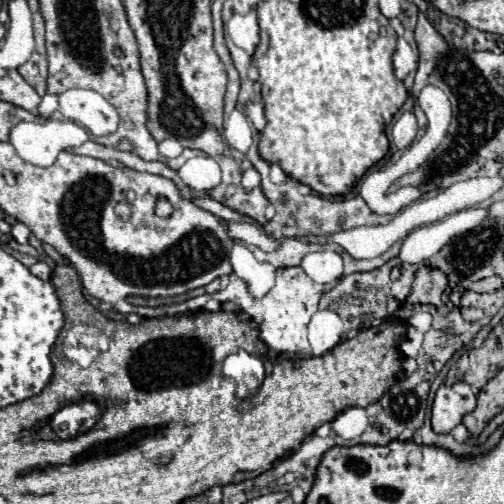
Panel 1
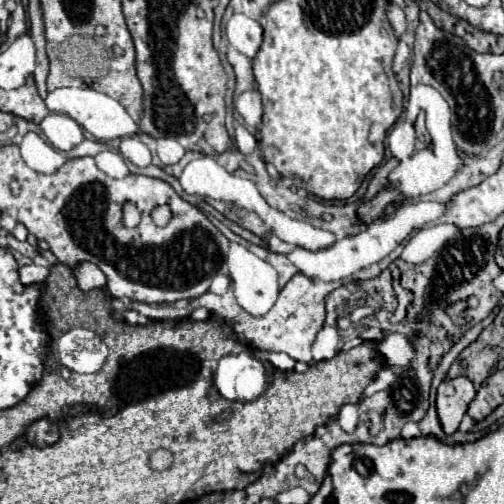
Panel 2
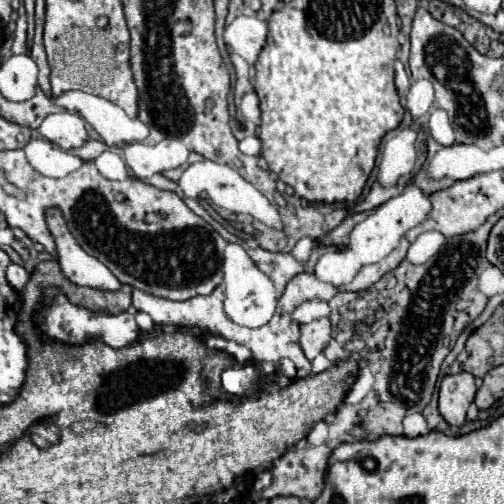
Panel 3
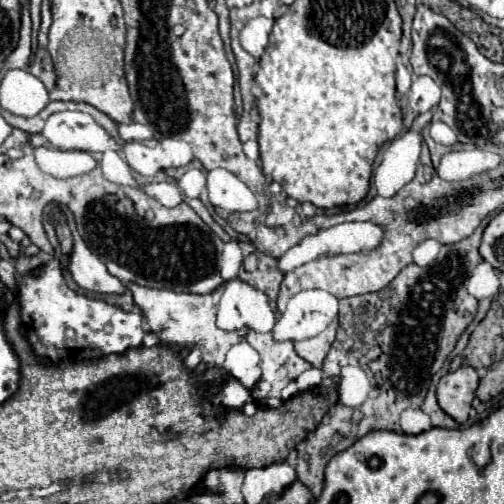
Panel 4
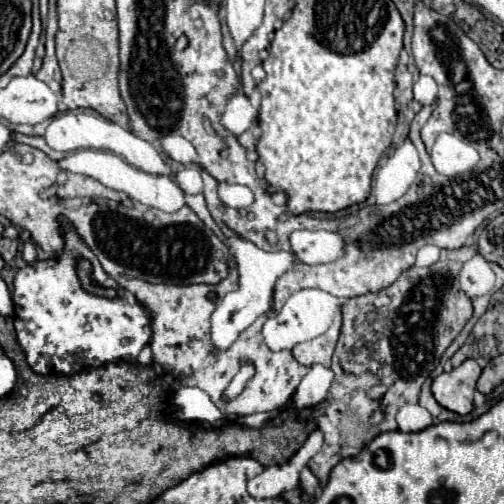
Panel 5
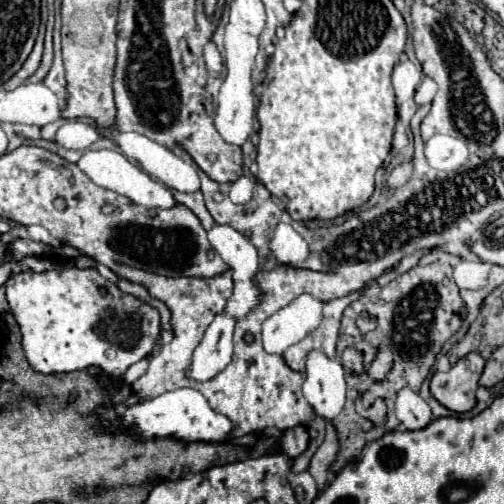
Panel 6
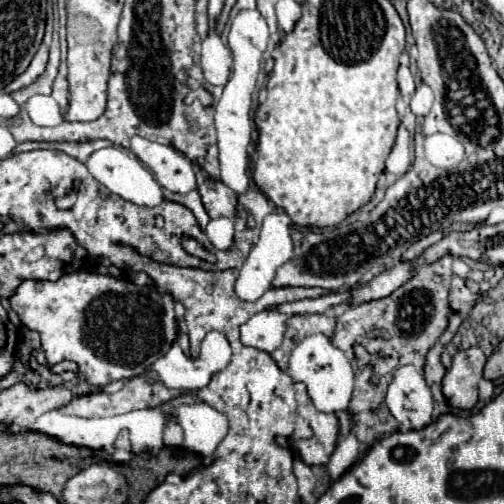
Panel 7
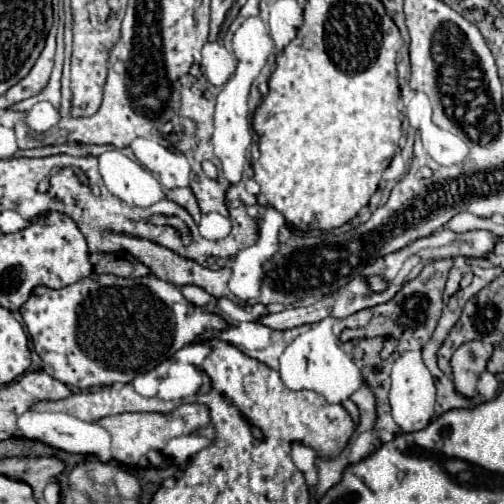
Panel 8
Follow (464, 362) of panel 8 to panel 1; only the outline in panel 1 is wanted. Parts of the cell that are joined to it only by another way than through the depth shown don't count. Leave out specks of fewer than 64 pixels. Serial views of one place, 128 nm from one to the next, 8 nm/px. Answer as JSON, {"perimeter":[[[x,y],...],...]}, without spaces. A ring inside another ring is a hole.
{"perimeter":[[[464,382],[440,386],[432,404],[432,428],[438,434],[450,432],[466,414],[476,408],[476,394]]]}

